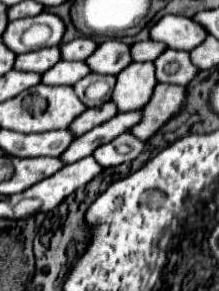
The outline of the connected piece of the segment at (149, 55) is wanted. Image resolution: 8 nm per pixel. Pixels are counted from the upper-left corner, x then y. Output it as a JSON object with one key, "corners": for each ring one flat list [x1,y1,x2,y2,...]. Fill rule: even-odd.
{"corners":[[153,40,135,42,135,44,129,46,133,62,149,62,149,60,157,58,157,54,161,54,161,50,165,50,165,48,159,42,153,42]]}

